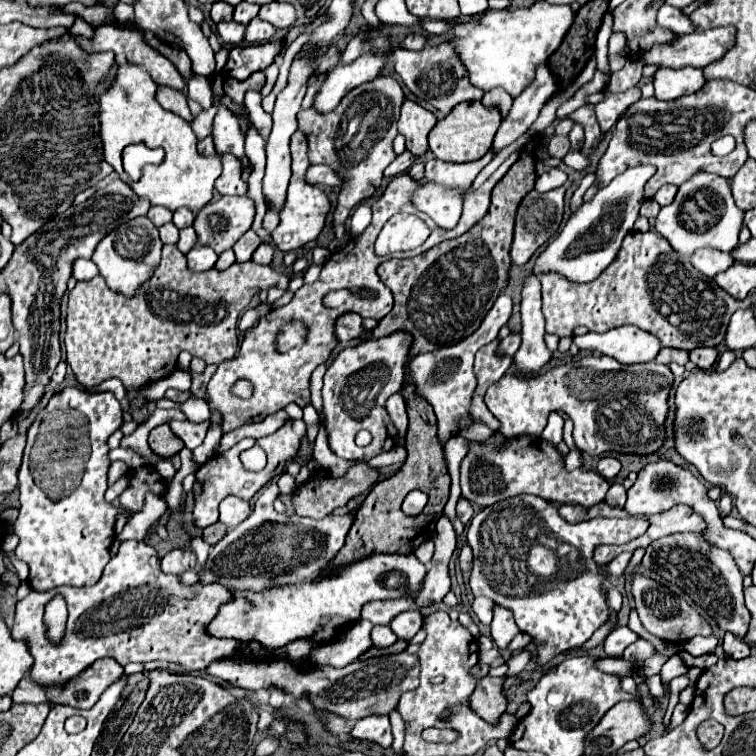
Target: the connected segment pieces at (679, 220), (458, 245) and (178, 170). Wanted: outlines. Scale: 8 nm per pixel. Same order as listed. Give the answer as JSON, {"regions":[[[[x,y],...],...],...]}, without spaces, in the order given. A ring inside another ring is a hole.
{"regions":[[[[700,171],[678,187],[674,201],[668,207],[660,209],[656,217],[656,231],[682,257],[690,257],[700,247],[712,247],[730,253],[738,245],[742,221],[744,221],[744,211],[736,207],[728,179],[712,175],[708,171]]],[[[534,137],[522,149],[520,159],[494,187],[488,215],[468,233],[444,241],[412,259],[390,259],[378,267],[380,279],[394,293],[394,309],[378,323],[372,335],[386,337],[396,331],[412,333],[408,361],[418,353],[454,345],[474,333],[480,327],[480,321],[486,317],[488,309],[492,309],[500,291],[506,287],[510,245],[514,237],[514,217],[520,201],[528,195],[528,191],[534,189],[536,161],[532,153],[538,143],[538,137]]],[[[136,63],[118,65],[116,79],[98,99],[98,121],[100,121],[100,137],[104,145],[104,159],[114,167],[114,171],[124,179],[136,195],[148,199],[152,205],[168,207],[176,211],[180,207],[188,207],[194,213],[200,211],[212,199],[214,181],[222,173],[222,155],[204,157],[196,149],[196,135],[188,121],[178,117],[172,111],[166,111],[156,101],[158,85],[152,81],[150,73]],[[132,143],[144,143],[148,147],[162,147],[166,157],[160,165],[144,169],[142,177],[132,183],[122,169],[122,149]]]]}

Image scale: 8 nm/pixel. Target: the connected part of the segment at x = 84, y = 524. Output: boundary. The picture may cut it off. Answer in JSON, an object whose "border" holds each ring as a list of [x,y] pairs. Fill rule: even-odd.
{"border":[[[64,387],[54,393],[30,425],[22,467],[18,471],[20,509],[14,533],[20,537],[16,555],[30,567],[28,581],[32,589],[48,591],[60,585],[90,587],[100,579],[104,565],[110,561],[110,545],[114,541],[114,521],[118,509],[104,499],[110,467],[108,437],[120,429],[120,425],[122,409],[112,391],[94,393],[78,387]]]}

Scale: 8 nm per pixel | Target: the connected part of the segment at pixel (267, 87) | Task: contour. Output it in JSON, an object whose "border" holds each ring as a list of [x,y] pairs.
{"border":[[[270,65],[268,69],[264,69],[264,73],[266,73],[266,83],[264,83],[264,87],[262,87],[262,95],[266,97],[266,95],[272,91],[274,83],[276,83],[276,79],[278,79],[278,65]]]}

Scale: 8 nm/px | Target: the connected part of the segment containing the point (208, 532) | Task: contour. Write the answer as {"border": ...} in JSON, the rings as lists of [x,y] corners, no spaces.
{"border":[[[220,521],[214,523],[214,525],[208,525],[202,533],[202,539],[208,543],[208,545],[216,545],[216,541],[220,541],[220,537],[224,537],[224,533],[228,531],[228,527],[224,527]]]}

